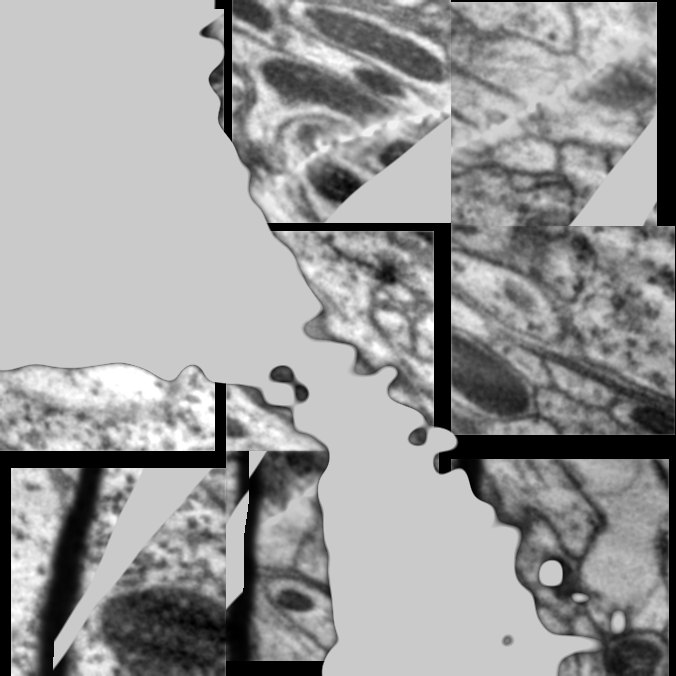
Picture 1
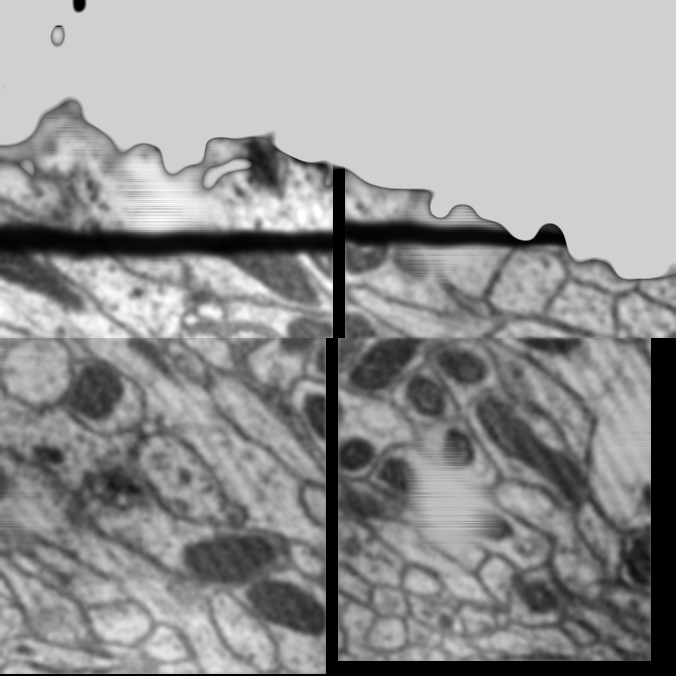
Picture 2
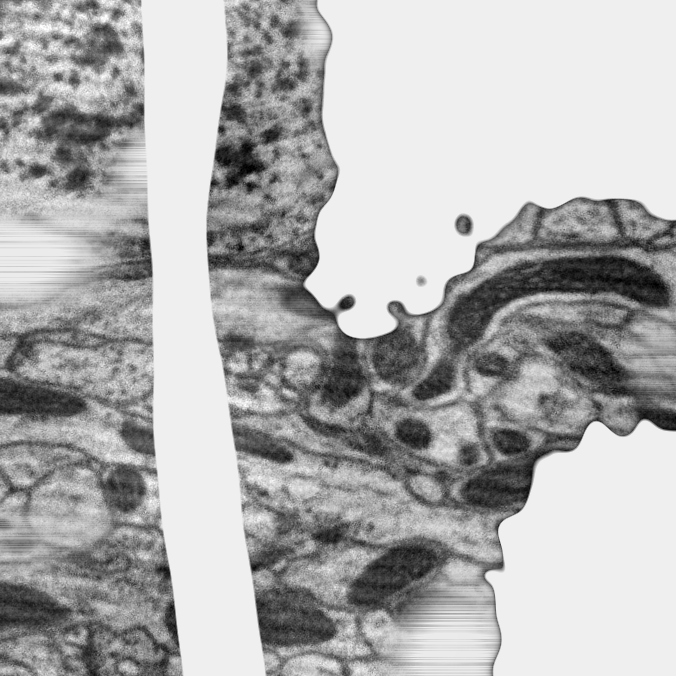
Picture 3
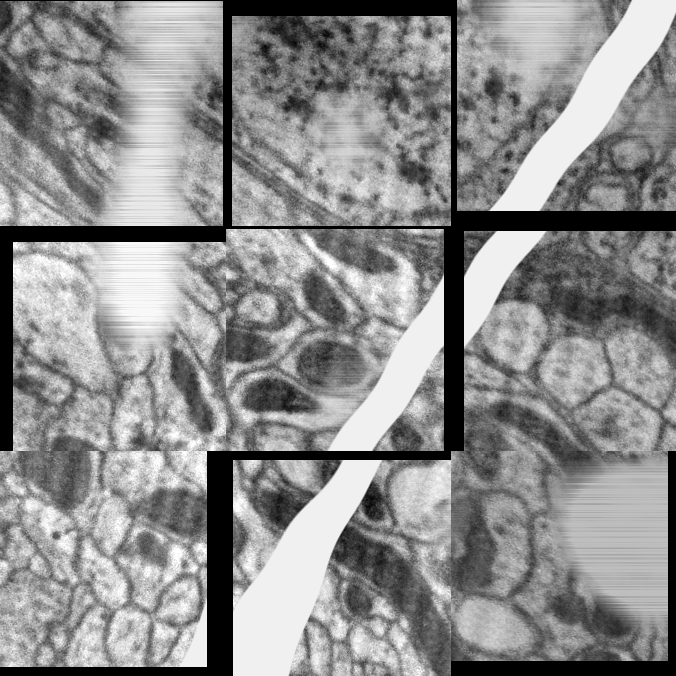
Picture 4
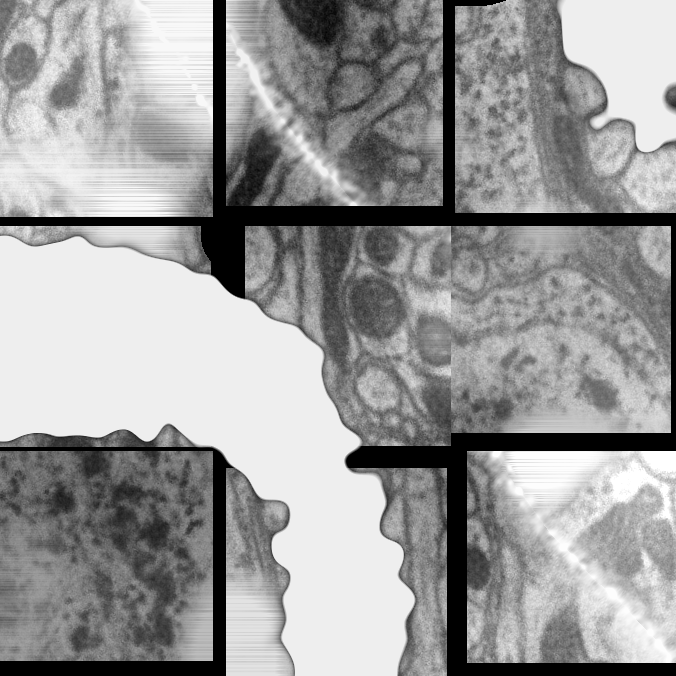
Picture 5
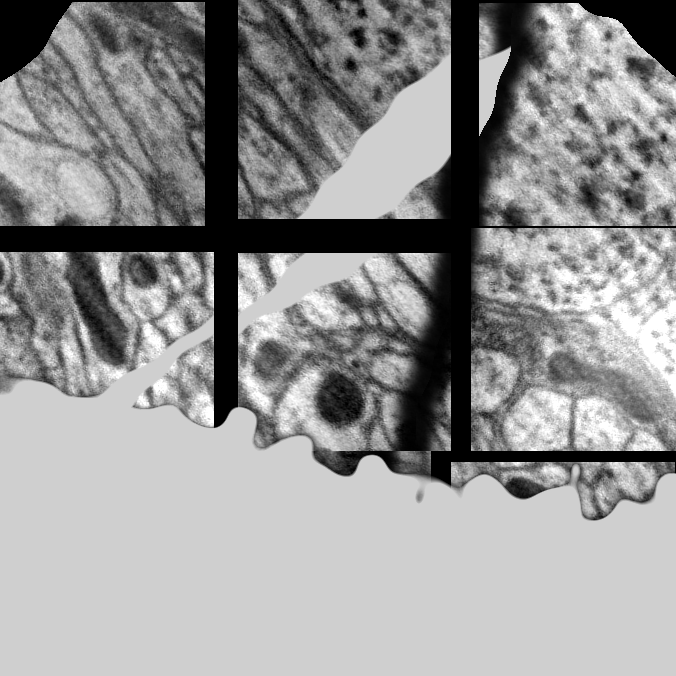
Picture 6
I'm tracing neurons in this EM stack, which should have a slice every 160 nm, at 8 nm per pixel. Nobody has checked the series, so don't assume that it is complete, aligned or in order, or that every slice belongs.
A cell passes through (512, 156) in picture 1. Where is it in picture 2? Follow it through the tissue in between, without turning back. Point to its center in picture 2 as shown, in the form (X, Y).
(166, 644)

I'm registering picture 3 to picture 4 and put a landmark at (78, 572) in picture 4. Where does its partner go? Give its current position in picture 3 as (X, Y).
(377, 675)

